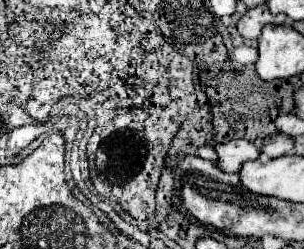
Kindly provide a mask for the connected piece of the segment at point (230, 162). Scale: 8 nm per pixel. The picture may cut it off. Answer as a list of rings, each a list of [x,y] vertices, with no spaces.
[[[233,139],[224,143],[215,144],[217,152],[217,166],[225,172],[239,172],[241,164],[247,160],[259,158],[260,149],[253,142],[245,139]]]

